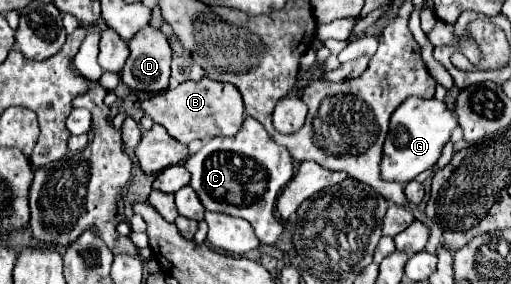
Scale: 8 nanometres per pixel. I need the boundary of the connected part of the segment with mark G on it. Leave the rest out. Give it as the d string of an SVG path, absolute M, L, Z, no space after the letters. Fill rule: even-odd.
M408 98L398 106L398 110L390 118L390 132L384 142L384 158L382 158L382 178L394 182L410 182L420 172L432 168L442 154L442 148L450 140L452 130L458 126L452 112L444 102L432 98Z

